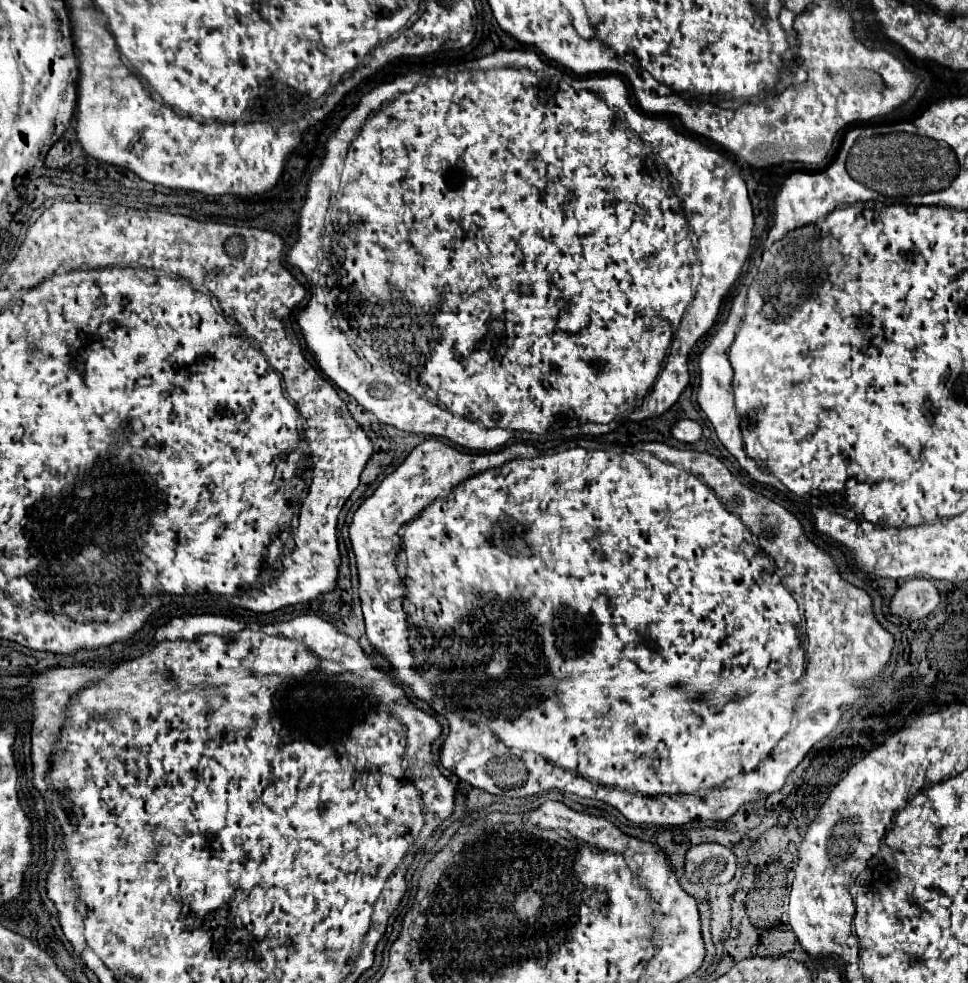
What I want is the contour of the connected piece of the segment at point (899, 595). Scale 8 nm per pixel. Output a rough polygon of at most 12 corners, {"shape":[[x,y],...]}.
{"shape":[[910,579],[892,597],[892,613],[922,619],[940,603],[930,579]]}

